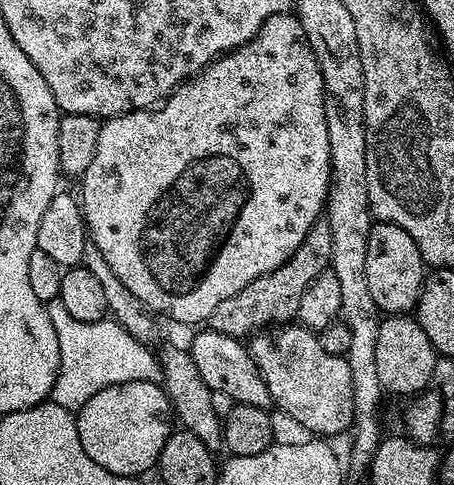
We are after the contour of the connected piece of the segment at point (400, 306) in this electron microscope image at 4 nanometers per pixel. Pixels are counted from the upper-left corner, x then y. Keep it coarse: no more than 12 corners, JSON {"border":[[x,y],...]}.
{"border":[[376,221],[369,296],[387,316],[419,305],[425,263],[413,236]]}

